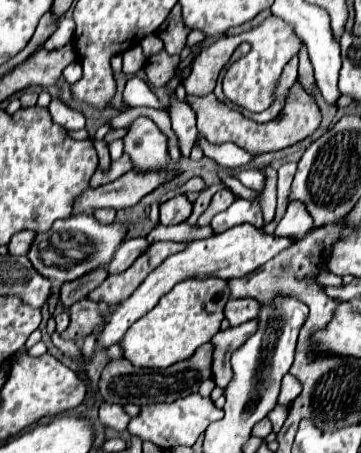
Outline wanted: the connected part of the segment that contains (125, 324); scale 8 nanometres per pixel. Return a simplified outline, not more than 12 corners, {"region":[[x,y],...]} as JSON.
{"region":[[240,224],[188,244],[118,304],[108,348],[178,282],[240,278],[292,238]]}

